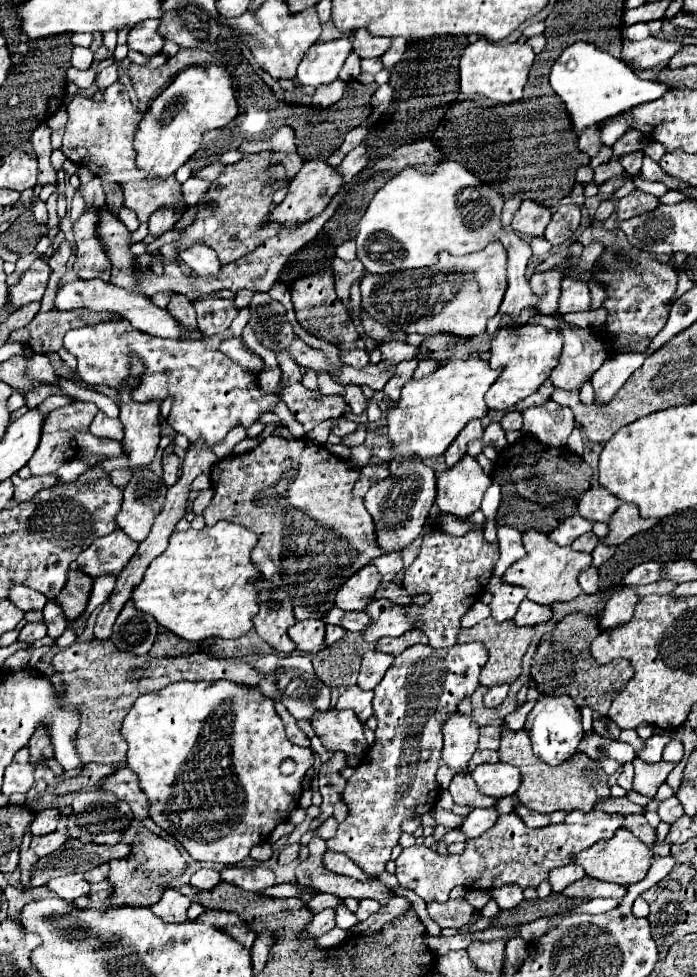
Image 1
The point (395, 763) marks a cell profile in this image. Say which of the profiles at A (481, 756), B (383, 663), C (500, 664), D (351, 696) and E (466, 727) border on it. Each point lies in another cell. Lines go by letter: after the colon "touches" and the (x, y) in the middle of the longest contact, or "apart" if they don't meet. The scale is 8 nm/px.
A: apart
B: touches (384, 674)
C: touches (487, 657)
D: touches (371, 702)
E: touches (443, 734)

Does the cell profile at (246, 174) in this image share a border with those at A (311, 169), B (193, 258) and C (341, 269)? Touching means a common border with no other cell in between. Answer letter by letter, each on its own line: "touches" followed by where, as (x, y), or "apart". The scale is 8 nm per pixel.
A: touches (295, 174)
B: touches (207, 246)
C: apart

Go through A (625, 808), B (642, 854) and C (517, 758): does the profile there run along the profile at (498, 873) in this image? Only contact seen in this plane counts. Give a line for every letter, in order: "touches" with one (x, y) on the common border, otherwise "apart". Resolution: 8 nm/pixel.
A: touches (608, 812)
B: touches (593, 844)
C: touches (581, 810)

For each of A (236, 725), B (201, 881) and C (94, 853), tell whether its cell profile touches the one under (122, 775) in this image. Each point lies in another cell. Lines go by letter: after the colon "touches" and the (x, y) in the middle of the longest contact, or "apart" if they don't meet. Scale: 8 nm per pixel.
A: touches (140, 788)
B: apart
C: apart

